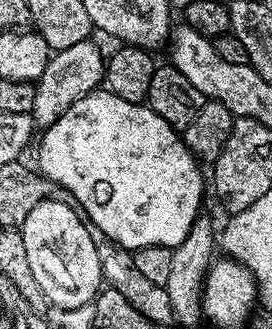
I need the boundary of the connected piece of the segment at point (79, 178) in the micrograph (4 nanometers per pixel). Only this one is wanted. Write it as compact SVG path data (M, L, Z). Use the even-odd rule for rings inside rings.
M97 89L91 91L86 97L74 101L74 105L70 105L70 109L66 109L66 113L62 113L58 117L58 121L54 121L54 125L47 127L43 135L44 140L40 143L40 165L38 165L40 175L55 183L61 192L69 191L73 195L71 198L74 200L75 206L83 212L87 222L102 229L102 232L106 233L118 246L125 247L130 252L142 249L146 245L175 248L186 239L191 225L195 223L201 212L200 201L204 197L204 187L206 191L206 175L205 172L204 175L200 172L201 164L190 153L190 149L186 149L181 132L166 121L162 121L162 117L158 117L158 113L154 113L144 103L122 101L122 97L114 97L114 93L110 93L107 89Z

